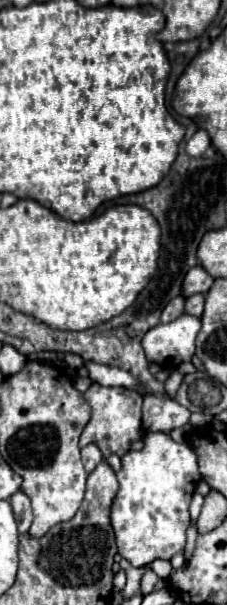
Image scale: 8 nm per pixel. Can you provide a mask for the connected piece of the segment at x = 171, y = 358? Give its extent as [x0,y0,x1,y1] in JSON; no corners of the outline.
[142,315,200,369]

